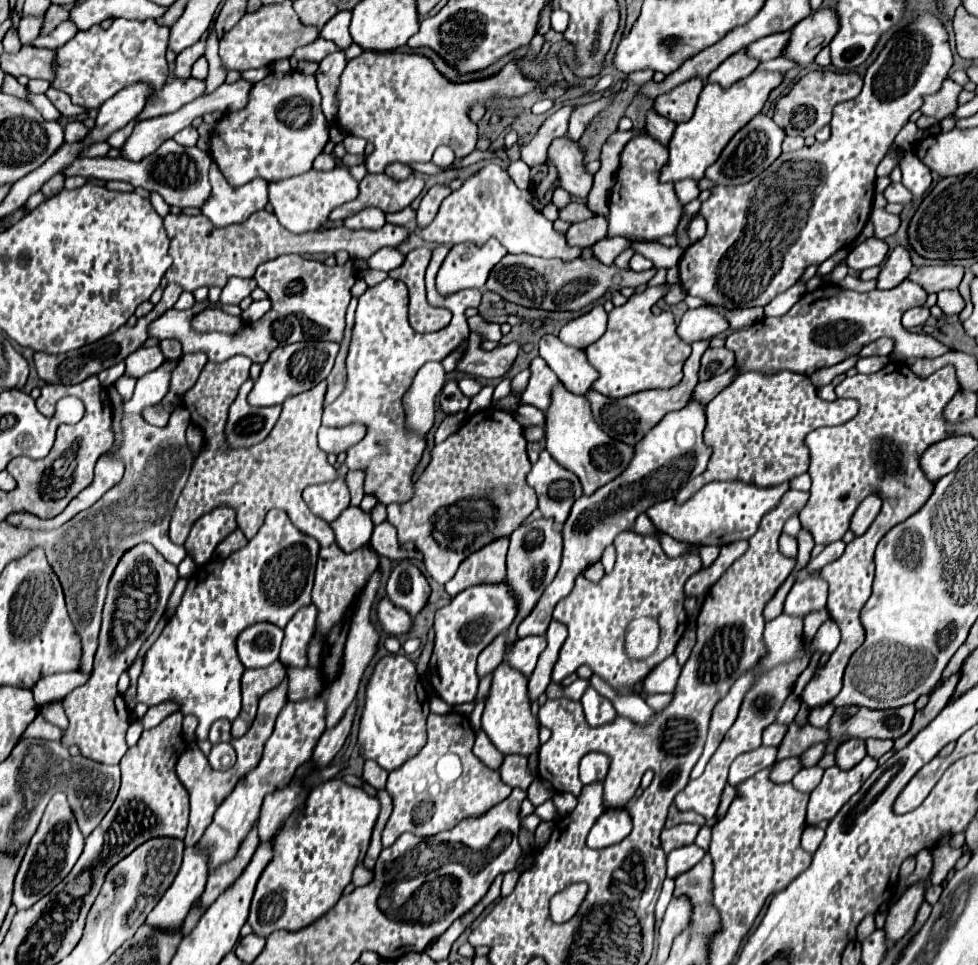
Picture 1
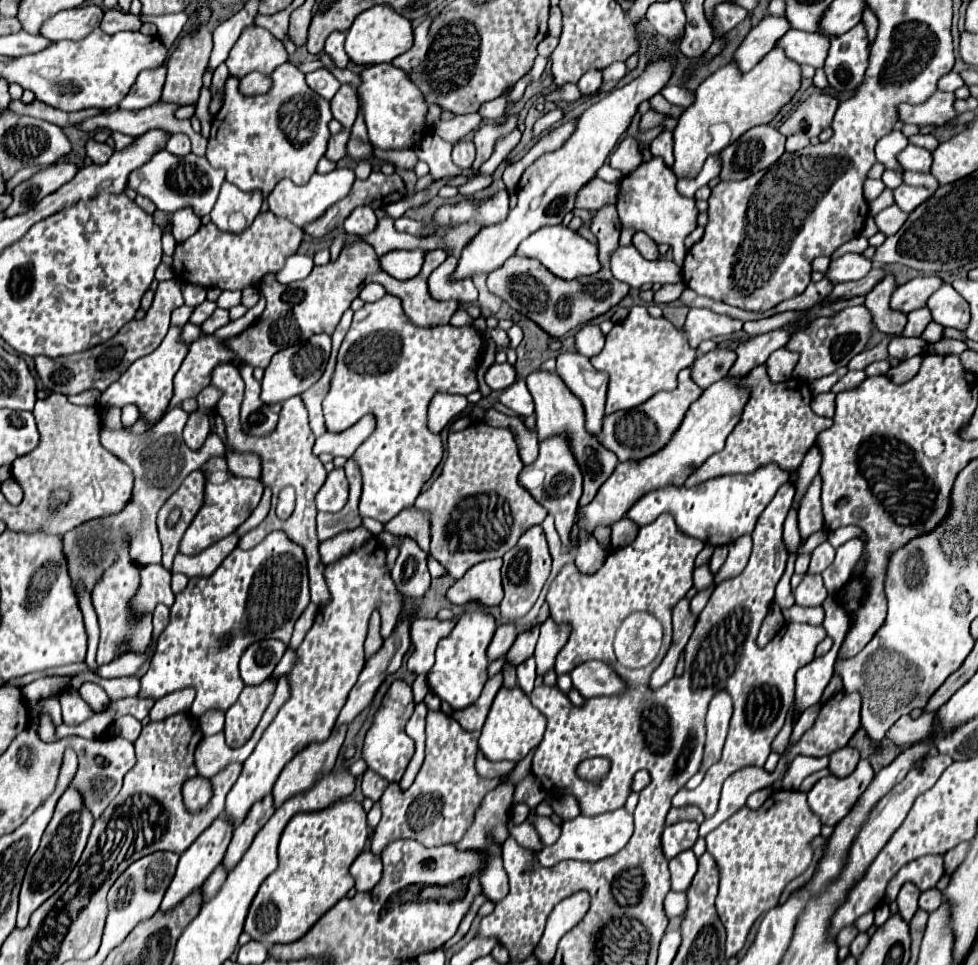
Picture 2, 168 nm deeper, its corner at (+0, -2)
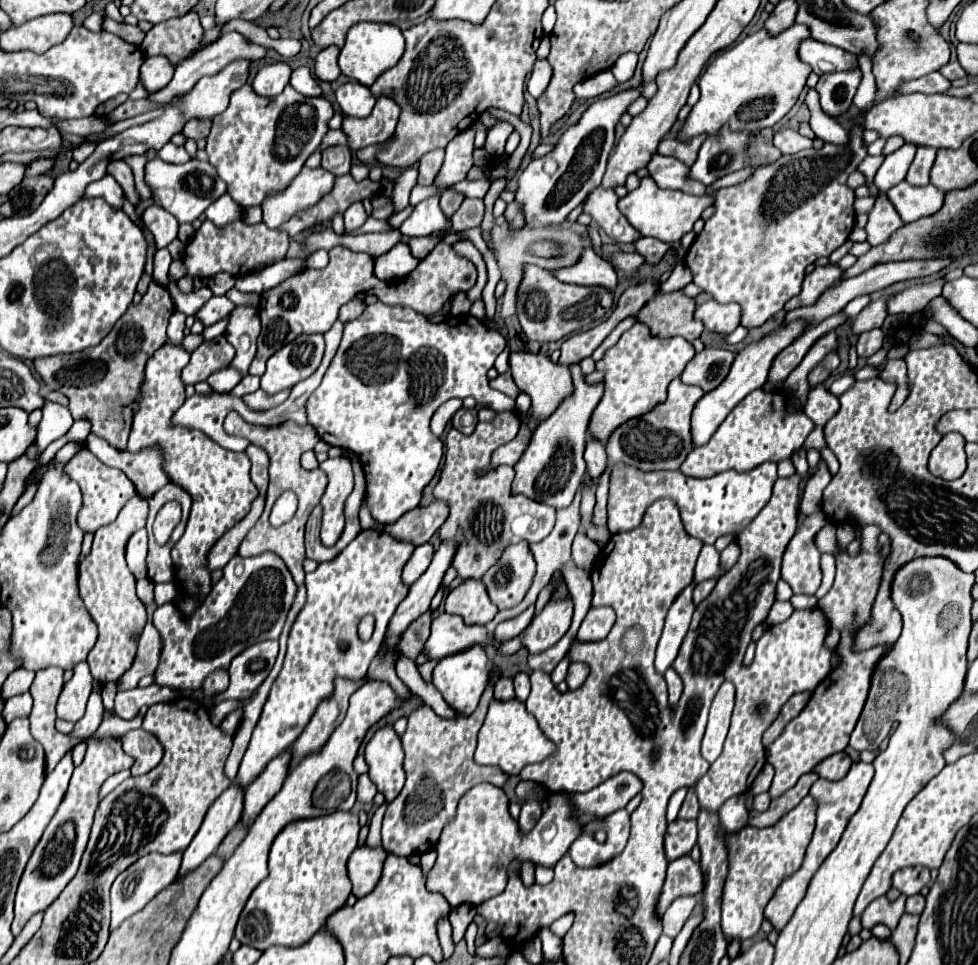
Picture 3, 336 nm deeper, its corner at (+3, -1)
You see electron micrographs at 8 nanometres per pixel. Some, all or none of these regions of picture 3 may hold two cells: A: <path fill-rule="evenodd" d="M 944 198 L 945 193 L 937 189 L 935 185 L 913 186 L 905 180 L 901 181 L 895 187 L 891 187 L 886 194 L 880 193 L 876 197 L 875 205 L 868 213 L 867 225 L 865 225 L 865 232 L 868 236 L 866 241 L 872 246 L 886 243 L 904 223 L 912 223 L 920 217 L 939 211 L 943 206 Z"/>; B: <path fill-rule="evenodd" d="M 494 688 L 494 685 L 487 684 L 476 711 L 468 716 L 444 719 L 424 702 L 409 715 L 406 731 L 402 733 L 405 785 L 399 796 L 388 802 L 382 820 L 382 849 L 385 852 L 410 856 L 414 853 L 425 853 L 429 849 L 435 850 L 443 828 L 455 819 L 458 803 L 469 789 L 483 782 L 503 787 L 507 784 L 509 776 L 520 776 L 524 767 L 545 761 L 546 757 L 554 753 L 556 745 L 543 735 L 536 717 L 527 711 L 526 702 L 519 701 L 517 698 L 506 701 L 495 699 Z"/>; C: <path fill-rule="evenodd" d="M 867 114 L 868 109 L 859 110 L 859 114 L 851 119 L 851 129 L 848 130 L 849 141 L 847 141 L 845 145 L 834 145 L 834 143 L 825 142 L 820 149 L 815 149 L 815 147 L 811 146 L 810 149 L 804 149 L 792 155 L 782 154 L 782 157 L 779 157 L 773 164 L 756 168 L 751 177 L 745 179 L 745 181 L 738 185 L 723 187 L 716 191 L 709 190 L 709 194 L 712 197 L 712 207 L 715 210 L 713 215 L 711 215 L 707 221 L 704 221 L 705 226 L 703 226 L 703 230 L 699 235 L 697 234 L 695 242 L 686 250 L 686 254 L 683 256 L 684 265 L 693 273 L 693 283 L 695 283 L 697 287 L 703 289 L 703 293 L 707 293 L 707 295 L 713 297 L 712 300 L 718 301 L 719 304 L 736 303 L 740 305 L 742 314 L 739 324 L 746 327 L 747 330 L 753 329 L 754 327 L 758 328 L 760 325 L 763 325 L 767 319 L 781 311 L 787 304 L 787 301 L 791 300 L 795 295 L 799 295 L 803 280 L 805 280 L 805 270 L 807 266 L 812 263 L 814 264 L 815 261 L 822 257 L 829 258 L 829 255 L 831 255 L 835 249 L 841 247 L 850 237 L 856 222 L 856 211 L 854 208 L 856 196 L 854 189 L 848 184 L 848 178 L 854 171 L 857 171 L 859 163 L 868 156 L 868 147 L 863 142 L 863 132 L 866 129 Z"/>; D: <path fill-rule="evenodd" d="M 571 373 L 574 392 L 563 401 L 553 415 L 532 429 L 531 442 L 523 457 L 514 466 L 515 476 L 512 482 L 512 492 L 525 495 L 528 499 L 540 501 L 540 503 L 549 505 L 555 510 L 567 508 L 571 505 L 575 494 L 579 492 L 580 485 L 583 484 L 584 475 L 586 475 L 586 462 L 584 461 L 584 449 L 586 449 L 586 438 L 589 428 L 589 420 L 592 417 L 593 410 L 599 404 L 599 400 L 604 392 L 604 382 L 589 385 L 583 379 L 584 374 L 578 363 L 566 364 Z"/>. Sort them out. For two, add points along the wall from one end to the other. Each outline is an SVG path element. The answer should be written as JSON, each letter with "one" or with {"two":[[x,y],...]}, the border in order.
{"A":{"two":[[886,194],[895,211],[904,222]]},"B":{"two":[[493,697],[488,703],[477,733],[473,759],[481,765],[499,766],[509,775]]},"C":"one","D":"one"}

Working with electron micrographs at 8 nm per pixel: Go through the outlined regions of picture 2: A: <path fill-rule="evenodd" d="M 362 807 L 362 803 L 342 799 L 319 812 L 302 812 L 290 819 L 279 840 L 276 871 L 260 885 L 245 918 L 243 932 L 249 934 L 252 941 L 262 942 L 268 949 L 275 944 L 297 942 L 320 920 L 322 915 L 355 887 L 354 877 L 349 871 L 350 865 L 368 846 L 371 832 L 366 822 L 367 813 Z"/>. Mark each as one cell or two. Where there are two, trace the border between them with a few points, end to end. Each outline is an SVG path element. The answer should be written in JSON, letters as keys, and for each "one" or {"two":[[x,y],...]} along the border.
{"A":"one"}

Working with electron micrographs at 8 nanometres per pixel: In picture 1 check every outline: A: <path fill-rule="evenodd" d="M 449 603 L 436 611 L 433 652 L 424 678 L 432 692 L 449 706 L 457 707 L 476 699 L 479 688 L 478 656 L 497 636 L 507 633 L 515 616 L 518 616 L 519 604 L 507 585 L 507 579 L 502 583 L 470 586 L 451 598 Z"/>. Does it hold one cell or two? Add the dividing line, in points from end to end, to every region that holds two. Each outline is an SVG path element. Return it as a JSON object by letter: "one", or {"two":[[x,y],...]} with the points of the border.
{"A":"one"}

